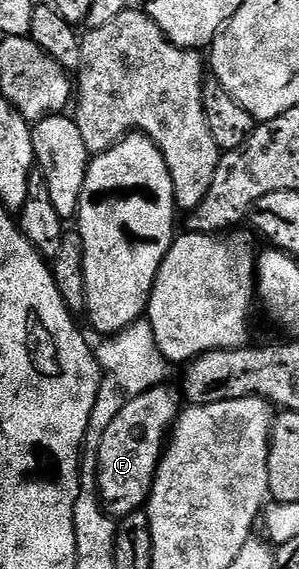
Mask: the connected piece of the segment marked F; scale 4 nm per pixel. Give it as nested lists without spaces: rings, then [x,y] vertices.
[[[159,386],[139,396],[133,396],[116,414],[116,419],[104,430],[98,451],[98,499],[107,516],[121,518],[139,511],[150,499],[154,475],[168,443],[168,433],[180,411],[179,397]]]

